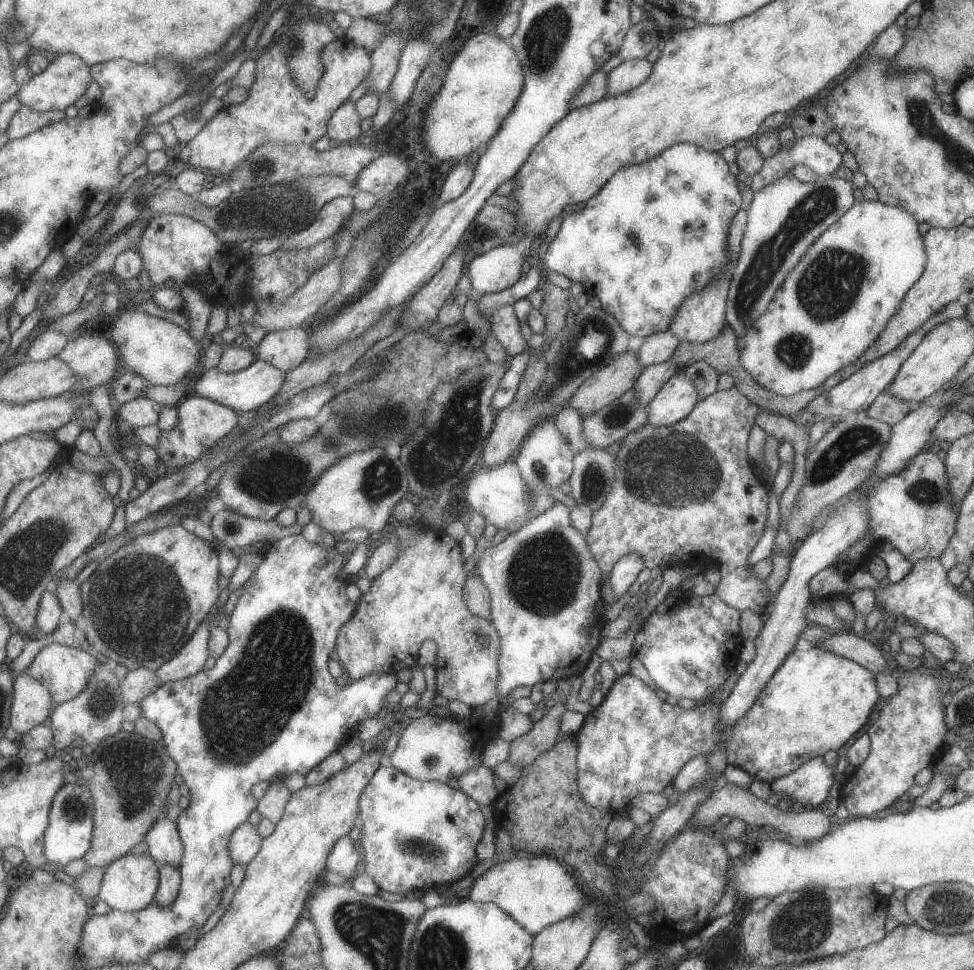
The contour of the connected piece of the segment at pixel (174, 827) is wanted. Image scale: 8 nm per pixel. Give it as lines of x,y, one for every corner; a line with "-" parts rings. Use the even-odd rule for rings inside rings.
167,816
159,818
147,834
146,841
149,844
149,854
155,858
159,867
171,864
180,868
185,845
177,821
171,821

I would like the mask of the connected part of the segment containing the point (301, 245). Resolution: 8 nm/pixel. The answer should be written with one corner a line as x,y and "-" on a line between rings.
353,195
334,198
323,206
313,223
288,237
282,244
283,251
307,250
327,238
337,237
355,211

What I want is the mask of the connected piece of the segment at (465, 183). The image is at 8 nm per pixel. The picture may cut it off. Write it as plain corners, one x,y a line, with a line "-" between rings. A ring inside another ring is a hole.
470,157
452,167
439,194
442,204
459,198
469,190
475,178
477,165
477,159

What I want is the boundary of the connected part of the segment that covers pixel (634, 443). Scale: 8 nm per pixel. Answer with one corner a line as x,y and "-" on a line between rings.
735,385
727,390
716,390
713,394
703,398
695,403
691,412
683,417
679,422
670,424
664,427
655,427
645,424
643,428
638,428
635,431
628,432
622,439
621,448
615,453
615,480
611,484
611,492
605,498
605,502
601,504
599,510
592,512
591,530
587,532
586,539
590,545
591,552
595,560
598,562
603,570
603,582
607,580
609,572
613,570
613,566
618,562
622,556
627,552
635,552
639,554
643,560
643,567
650,570
655,566
659,568
667,568
673,564
684,564
687,560
691,560
694,556
701,556
701,558
711,558
716,562
720,570
720,579
715,587
715,594
719,596
727,604
738,611
751,610
757,614
767,613
771,607
772,601
769,600
769,592
765,592
765,580
759,580
753,574
753,568
747,566
747,558
759,541
763,528
765,528
765,520
767,520
767,502
769,501
768,490
765,482
761,479
755,469
751,466
749,455
747,454
748,432
751,427
755,425
755,416
759,414
760,408
751,404
751,401
746,398
735,388

